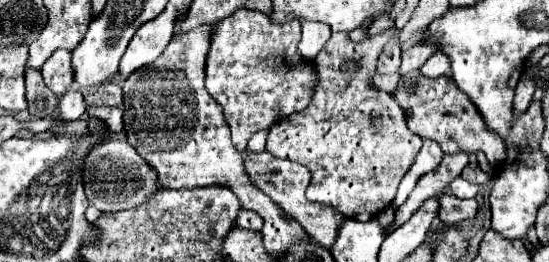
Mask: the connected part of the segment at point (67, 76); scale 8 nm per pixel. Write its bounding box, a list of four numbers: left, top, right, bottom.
[41,49,71,97]

